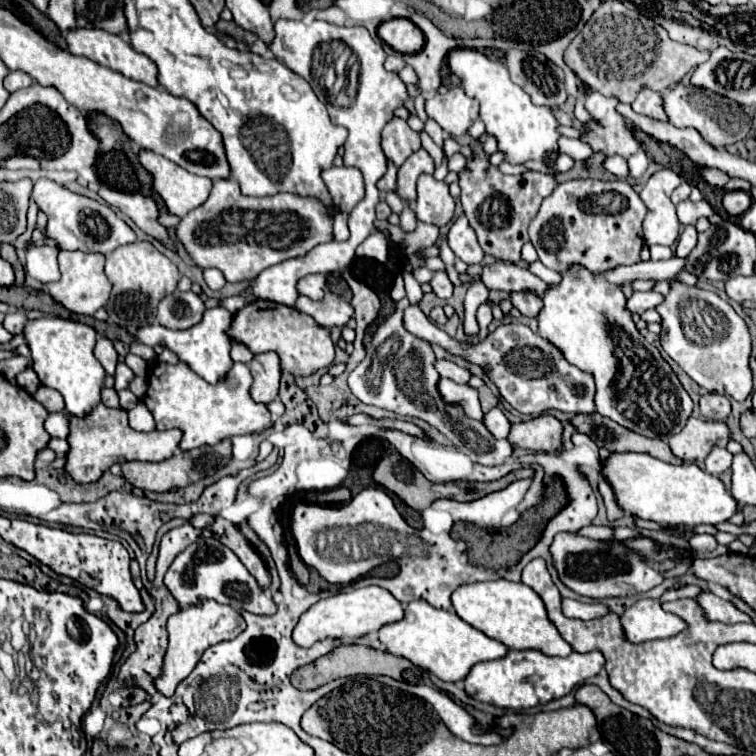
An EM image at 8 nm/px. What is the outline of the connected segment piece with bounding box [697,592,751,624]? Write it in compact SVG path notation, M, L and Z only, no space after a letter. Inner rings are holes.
M703 592L697 602L701 604L701 608L705 610L709 620L719 620L725 624L737 624L737 622L751 622L751 618L747 614L743 614L741 610L737 610L729 600L717 598L711 592Z

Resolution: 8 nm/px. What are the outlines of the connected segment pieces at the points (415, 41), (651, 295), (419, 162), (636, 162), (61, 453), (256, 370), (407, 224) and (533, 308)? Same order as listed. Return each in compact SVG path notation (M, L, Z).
M393 18L383 22L377 28L377 34L383 42L387 42L401 54L415 54L425 44L423 32L407 18Z
M649 290L649 292L635 292L629 300L627 300L627 308L635 314L643 314L645 310L649 308L655 308L663 302L663 296L655 290Z
M419 148L399 168L399 174L397 174L397 194L403 200L413 202L417 198L415 182L425 172L427 174L433 174L435 172L435 162L433 162L433 158L429 156L429 152L425 148Z
M639 150L637 154L633 154L633 156L627 160L627 164L629 164L629 176L641 178L643 172L647 170L647 166L649 166L649 158L647 158L647 154L645 154L643 150Z
M55 438L55 440L49 442L49 446L51 446L56 453L56 459L51 466L55 469L63 469L66 463L67 452L69 452L69 444L67 444L67 440L59 440L59 438Z
M275 352L255 354L255 358L247 366L253 374L253 388L251 388L253 400L269 404L279 392L279 382L281 382L279 356Z
M405 208L403 214L401 214L401 230L403 232L413 232L417 226L417 218L415 218L415 212L411 208Z
M511 292L511 304L523 314L535 318L543 308L543 300L535 292Z

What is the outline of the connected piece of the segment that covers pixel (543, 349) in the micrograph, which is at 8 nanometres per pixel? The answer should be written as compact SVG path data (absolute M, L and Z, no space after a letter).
M409 306L403 316L405 328L431 342L439 344L443 350L447 350L453 356L461 356L463 360L481 366L487 378L497 386L501 398L509 402L517 412L541 416L547 410L561 410L569 414L579 412L595 412L595 380L589 372L583 372L569 364L565 356L555 348L549 340L543 340L539 334L535 334L525 324L501 324L497 330L489 332L483 340L467 338L465 342L451 338L445 330L431 324L429 318L421 312L419 306Z

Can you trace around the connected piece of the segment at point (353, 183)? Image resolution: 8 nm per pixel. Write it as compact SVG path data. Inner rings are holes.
M327 168L323 174L323 182L329 188L333 206L341 212L351 212L353 206L363 200L365 196L365 184L363 184L363 176L357 168Z

